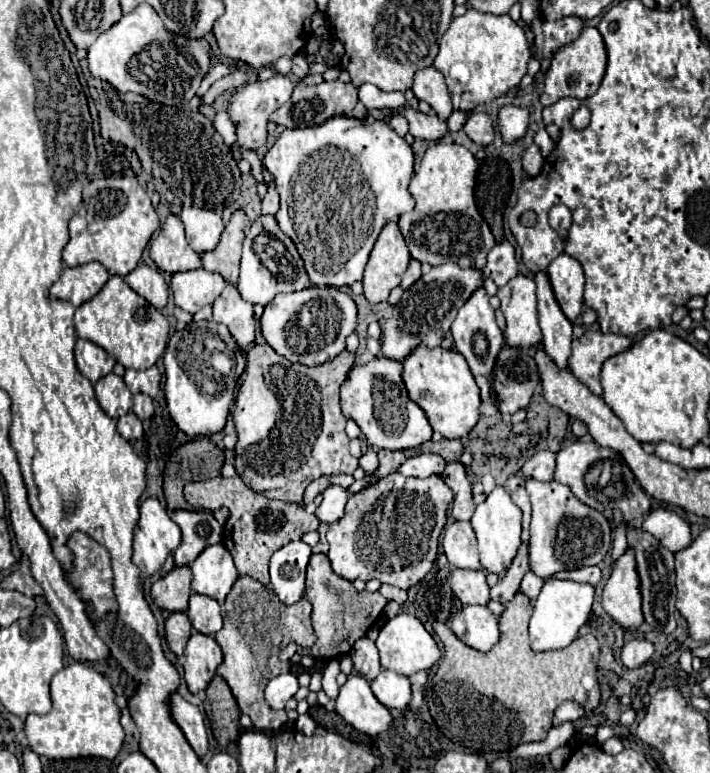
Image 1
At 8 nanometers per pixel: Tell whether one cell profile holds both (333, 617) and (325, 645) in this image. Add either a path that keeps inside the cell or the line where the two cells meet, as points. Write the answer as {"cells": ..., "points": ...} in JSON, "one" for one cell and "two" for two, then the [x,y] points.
{"cells":"one","points":[[330,631]]}

